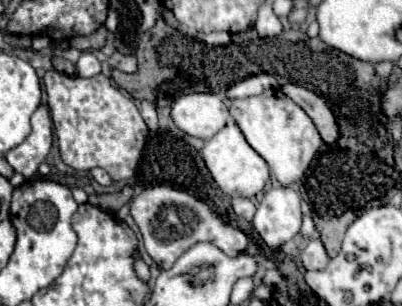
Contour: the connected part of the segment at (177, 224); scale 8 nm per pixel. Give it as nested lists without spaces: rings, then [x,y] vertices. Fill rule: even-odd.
[[[159,183],[159,185],[143,189],[139,195],[131,199],[131,215],[143,235],[145,251],[161,269],[173,267],[177,257],[181,257],[189,247],[201,241],[209,241],[217,245],[229,257],[237,257],[247,247],[247,235],[241,229],[227,223],[225,217],[217,213],[213,205],[173,185]]]

